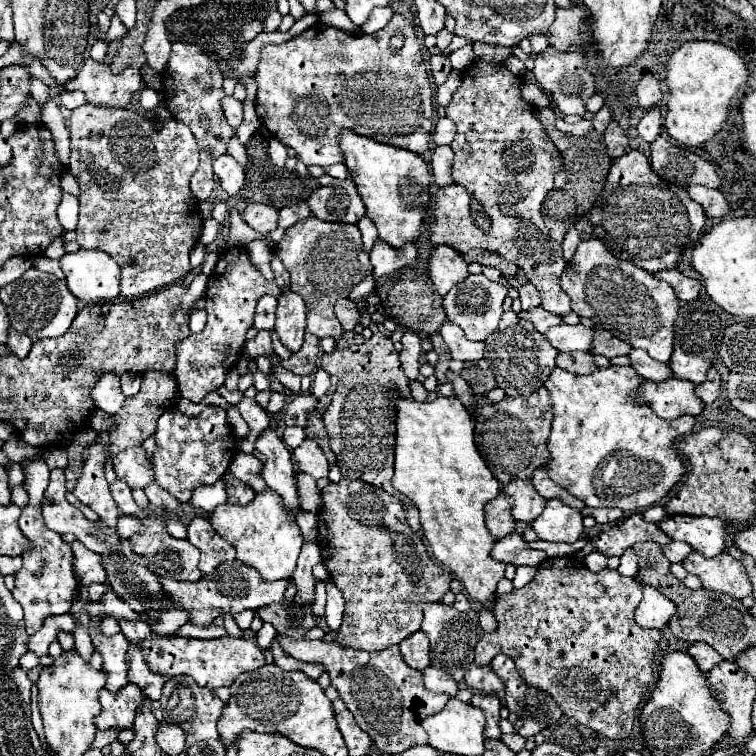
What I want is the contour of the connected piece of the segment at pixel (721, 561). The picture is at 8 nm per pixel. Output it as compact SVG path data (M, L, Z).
M692 552L682 564L688 572L700 576L706 590L718 590L736 600L752 594L752 586L742 562L734 560L728 552L722 552L716 558L704 558L698 552Z

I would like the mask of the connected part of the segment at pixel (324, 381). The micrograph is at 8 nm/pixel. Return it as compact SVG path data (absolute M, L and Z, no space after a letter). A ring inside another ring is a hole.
M318 368L314 372L314 376L312 376L312 394L320 398L320 396L324 396L328 392L328 388L330 388L330 376L328 376L328 372L324 368Z

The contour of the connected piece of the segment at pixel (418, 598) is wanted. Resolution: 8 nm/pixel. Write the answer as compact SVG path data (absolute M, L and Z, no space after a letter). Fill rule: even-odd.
M342 478L338 484L328 484L322 492L322 512L318 512L318 542L322 548L322 562L330 572L330 580L340 588L346 598L344 620L338 630L336 642L360 650L380 650L400 644L412 632L420 630L422 606L426 602L440 602L450 588L452 576L426 552L424 542L410 530L406 522L404 504L384 490L362 480Z

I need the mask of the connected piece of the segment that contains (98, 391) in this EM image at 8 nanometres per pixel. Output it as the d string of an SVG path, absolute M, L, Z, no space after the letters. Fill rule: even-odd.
M102 374L98 378L96 388L92 390L92 398L100 410L108 414L116 414L126 400L126 396L120 390L120 378L114 374Z

